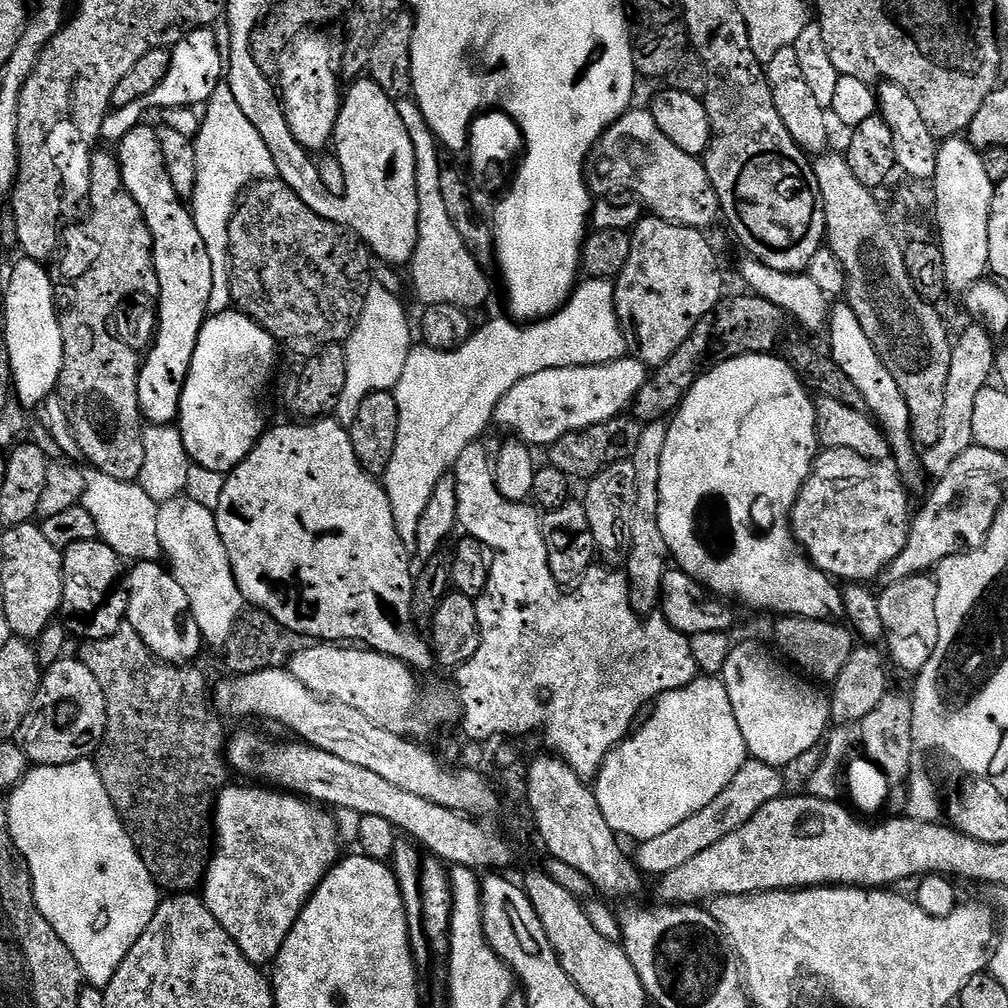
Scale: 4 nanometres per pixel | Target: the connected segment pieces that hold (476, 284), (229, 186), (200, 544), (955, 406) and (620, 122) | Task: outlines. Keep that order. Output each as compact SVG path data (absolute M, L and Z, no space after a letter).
M450 218L440 220L436 228L440 228L440 236L432 236L432 232L428 232L428 224L424 224L424 232L414 232L416 249L410 261L410 269L412 288L421 300L421 305L449 304L465 310L482 307L488 300L489 273L468 253Z
M221 82L206 103L200 122L200 133L195 138L197 154L197 186L190 199L190 211L206 242L214 286L210 290L208 311L211 315L229 311L232 302L232 273L228 258L228 227L232 215L249 188L258 180L276 176L274 161L254 125L242 114L230 86Z
M184 494L161 503L158 542L172 577L182 590L186 590L188 608L194 622L198 622L203 643L207 647L209 644L217 650L223 649L245 611L246 601L236 585L226 546L222 546L222 538L218 534L214 512L189 500Z
M972 322L972 325L961 334L955 337L952 353L950 354L950 378L946 378L946 399L942 402L942 434L938 438L938 442L934 442L934 446L923 449L922 452L922 468L925 473L928 472L932 478L939 478L946 474L946 470L950 470L950 465L954 462L954 458L960 455L970 447L973 447L974 431L973 431L973 409L974 401L977 399L978 392L990 384L988 375L993 375L996 367L996 357L998 355L998 347L994 341L993 333L989 332L983 324Z
M629 110L616 119L592 147L586 165L589 189L608 194L611 188L624 188L620 190L635 196L651 215L671 224L708 230L722 216L708 171L697 157L679 149L659 129L651 111L636 111Z

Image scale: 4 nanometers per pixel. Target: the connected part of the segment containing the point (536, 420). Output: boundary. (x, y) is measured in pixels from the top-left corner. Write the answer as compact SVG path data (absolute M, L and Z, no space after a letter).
M631 354L609 364L538 370L538 374L530 374L518 386L506 390L496 407L494 424L529 446L550 446L567 432L586 430L625 415L649 375L649 365Z

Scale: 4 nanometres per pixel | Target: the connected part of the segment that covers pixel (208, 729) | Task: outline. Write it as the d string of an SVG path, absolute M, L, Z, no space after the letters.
M127 626L118 629L110 638L89 640L81 643L79 647L78 659L86 666L86 670L90 670L90 674L94 674L94 678L98 682L98 686L102 686L102 694L106 698L104 741L96 749L94 757L96 769L102 778L102 786L106 786L106 794L110 794L110 802L116 807L116 813L120 815L124 829L130 834L136 852L142 858L142 862L146 862L146 870L150 870L156 887L168 894L196 892L201 887L208 871L208 861L212 859L214 851L213 845L210 843L210 821L214 816L216 797L229 783L228 776L230 777L230 769L226 759L225 721L214 707L214 700L210 695L210 684L208 688L207 678L196 669L196 666L167 664L166 661L159 660L146 646L146 642L142 642L142 638L138 638L136 631Z

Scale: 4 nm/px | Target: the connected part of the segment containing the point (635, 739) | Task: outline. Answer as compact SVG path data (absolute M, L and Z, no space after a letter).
M697 678L685 688L660 697L651 712L652 717L644 725L641 723L613 748L594 781L598 806L602 814L606 814L606 822L610 822L621 837L629 836L633 842L658 838L658 834L674 830L674 826L710 806L749 759L748 747L742 738L742 730L738 730L738 718L734 718L734 706L730 706L730 694L726 694L723 679Z

